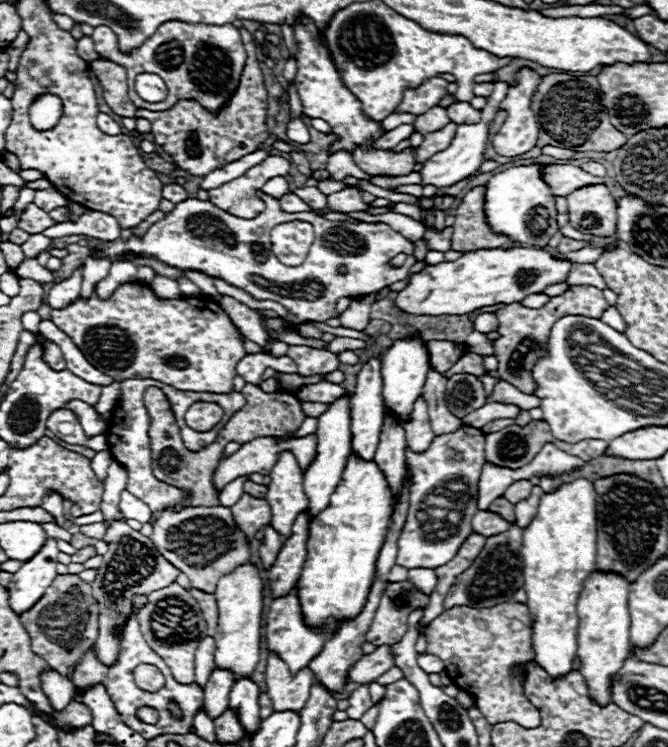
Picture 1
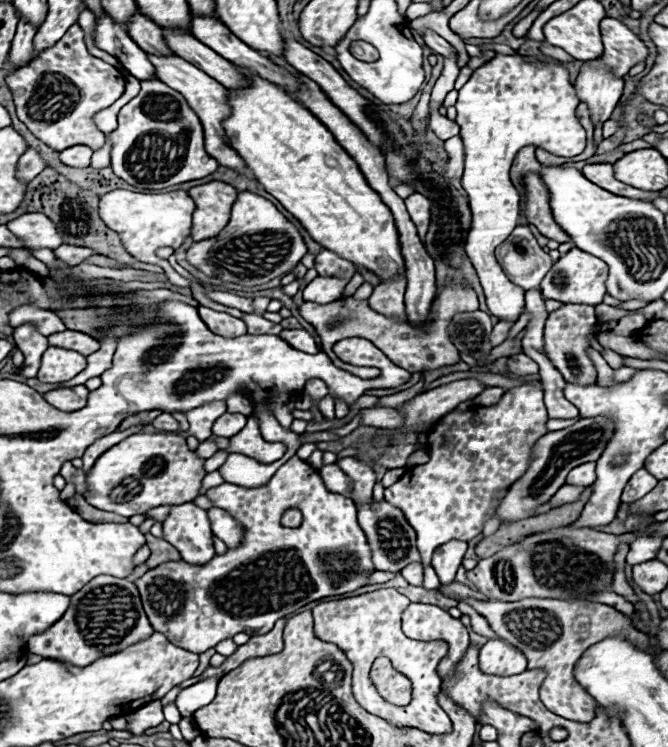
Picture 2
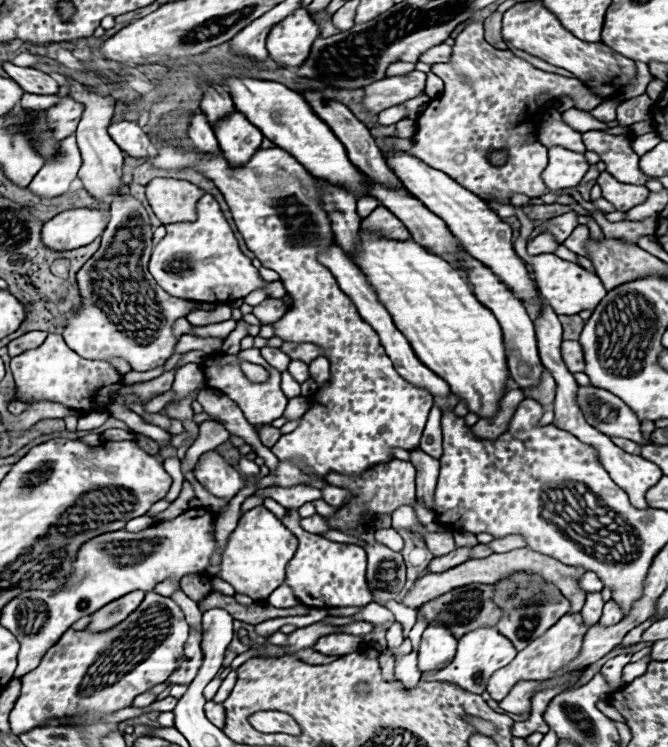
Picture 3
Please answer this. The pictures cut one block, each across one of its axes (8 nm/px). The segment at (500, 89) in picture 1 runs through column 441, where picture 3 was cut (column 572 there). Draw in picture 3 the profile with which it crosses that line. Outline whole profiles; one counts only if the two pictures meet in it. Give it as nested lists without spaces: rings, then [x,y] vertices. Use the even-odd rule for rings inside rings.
[[[550,148],[548,158],[550,162],[542,172],[542,180],[550,192],[578,186],[588,172],[588,162],[580,152],[572,152],[566,148]]]

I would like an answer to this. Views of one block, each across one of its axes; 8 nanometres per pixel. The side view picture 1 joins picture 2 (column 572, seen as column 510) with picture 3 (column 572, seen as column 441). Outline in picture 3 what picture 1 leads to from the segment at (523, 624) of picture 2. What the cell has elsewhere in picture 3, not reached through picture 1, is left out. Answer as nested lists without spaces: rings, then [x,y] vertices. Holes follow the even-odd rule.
[[[580,614],[562,616],[550,630],[546,630],[540,638],[536,638],[524,650],[520,650],[518,656],[506,668],[494,672],[494,676],[488,680],[488,688],[486,688],[490,698],[500,702],[516,682],[520,682],[520,680],[546,680],[548,676],[552,676],[556,670],[560,670],[570,660],[574,660],[574,656],[578,656],[586,630],[588,630],[588,626],[582,624]]]

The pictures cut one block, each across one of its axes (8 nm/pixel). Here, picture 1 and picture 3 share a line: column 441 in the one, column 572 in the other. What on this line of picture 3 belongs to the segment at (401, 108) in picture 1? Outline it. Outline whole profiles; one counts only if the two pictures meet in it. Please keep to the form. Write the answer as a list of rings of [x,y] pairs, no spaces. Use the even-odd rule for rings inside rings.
[[[470,22],[454,38],[450,64],[434,64],[432,72],[444,80],[446,88],[416,118],[416,134],[412,136],[412,148],[406,154],[444,172],[482,200],[498,204],[510,204],[510,196],[516,192],[530,198],[538,198],[548,192],[540,178],[548,164],[548,150],[534,140],[534,134],[546,114],[546,110],[540,108],[550,106],[540,106],[536,102],[538,96],[546,94],[550,100],[570,96],[574,106],[580,110],[594,110],[602,102],[576,78],[538,70],[508,50],[492,48],[484,40],[482,22]],[[494,150],[508,152],[502,166],[492,166],[488,162],[486,156]]]

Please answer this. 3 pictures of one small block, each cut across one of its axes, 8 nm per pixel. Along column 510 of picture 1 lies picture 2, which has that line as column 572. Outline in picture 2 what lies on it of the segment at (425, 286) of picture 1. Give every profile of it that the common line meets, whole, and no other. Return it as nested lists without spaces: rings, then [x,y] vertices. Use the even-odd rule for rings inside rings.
[[[572,248],[570,252],[566,252],[564,256],[560,256],[550,272],[544,276],[542,280],[542,296],[544,298],[552,298],[552,300],[560,300],[560,302],[568,302],[568,304],[600,304],[606,296],[606,276],[608,276],[608,266],[606,262],[602,262],[600,258],[580,250],[580,248]]]

